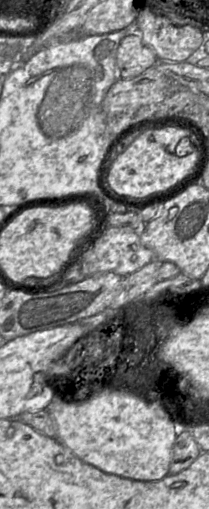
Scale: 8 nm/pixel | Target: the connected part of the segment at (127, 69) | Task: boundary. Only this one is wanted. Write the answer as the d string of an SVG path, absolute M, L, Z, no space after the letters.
M139 34L125 36L116 53L119 78L122 79L130 79L142 74L157 61L155 52L142 41Z

